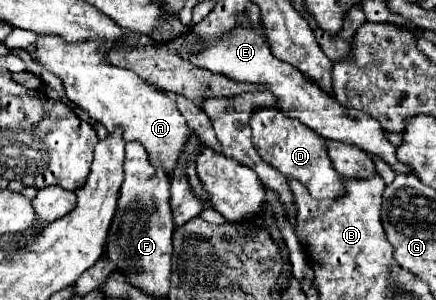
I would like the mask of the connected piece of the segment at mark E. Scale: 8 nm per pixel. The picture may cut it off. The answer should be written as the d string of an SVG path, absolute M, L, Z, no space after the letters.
M237 27L229 33L225 33L217 43L205 43L205 49L197 55L187 55L187 47L183 49L183 57L189 61L195 61L197 67L205 67L213 73L223 73L231 77L233 81L247 81L247 83L265 83L271 93L279 99L279 109L287 113L293 119L299 119L303 125L311 127L315 133L319 133L325 139L335 139L343 143L357 145L359 149L379 155L385 163L393 167L397 173L407 173L407 165L399 163L395 159L395 147L387 141L383 135L383 127L373 119L367 117L367 113L359 109L347 109L339 105L331 95L323 93L315 83L311 83L303 73L299 73L293 65L287 65L285 61L279 61L273 57L271 49L267 47L267 41L263 39L263 33Z

